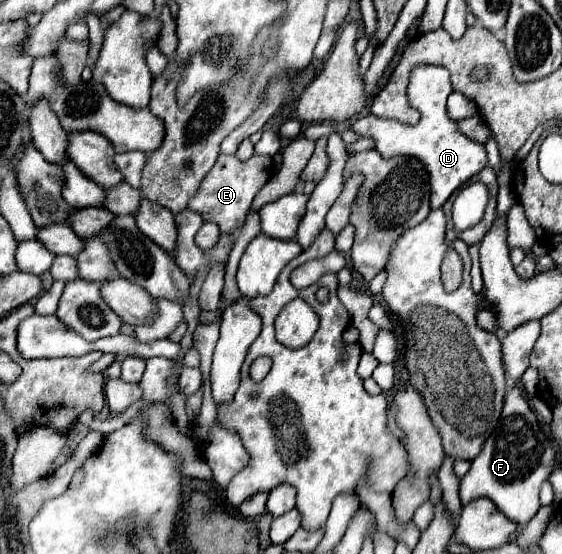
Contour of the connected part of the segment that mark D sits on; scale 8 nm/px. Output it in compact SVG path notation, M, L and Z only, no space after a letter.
M418 66L410 74L408 98L412 106L420 112L420 122L416 126L402 124L398 120L378 118L374 114L364 114L350 124L350 130L360 138L372 138L374 150L382 154L384 160L394 156L416 158L430 178L430 208L438 210L450 198L450 194L460 188L466 180L478 174L486 166L486 150L472 138L466 138L456 130L456 122L446 114L446 98L452 92L450 74L442 66Z

